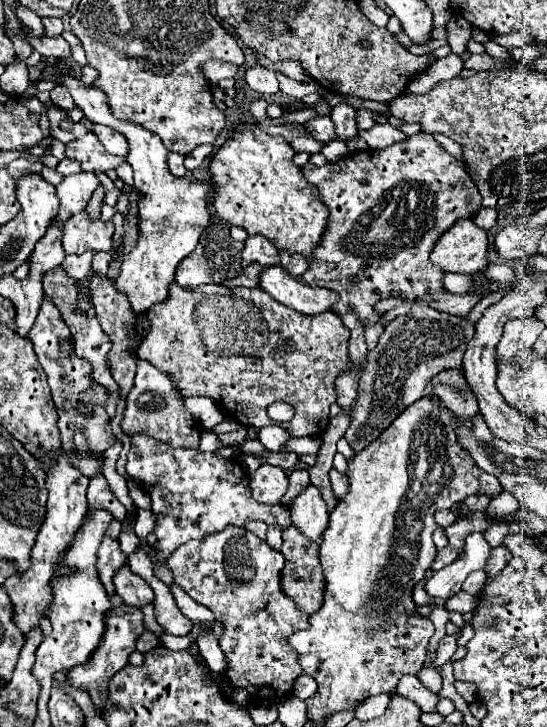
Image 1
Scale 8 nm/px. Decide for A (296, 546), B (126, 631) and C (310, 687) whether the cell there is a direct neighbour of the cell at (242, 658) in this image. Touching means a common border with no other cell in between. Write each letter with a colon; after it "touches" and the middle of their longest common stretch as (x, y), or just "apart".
A: touches (285, 593)
B: apart
C: touches (294, 681)

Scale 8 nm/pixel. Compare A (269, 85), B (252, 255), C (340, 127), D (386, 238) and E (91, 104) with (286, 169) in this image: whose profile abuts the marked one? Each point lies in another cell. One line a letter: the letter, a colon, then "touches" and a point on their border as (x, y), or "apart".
A: apart
B: touches (267, 239)
C: apart
D: touches (321, 203)
E: touches (212, 188)

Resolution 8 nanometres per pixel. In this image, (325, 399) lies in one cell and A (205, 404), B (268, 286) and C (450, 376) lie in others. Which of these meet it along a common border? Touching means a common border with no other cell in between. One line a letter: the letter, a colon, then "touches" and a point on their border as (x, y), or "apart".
A: touches (211, 399)
B: touches (291, 307)
C: apart

